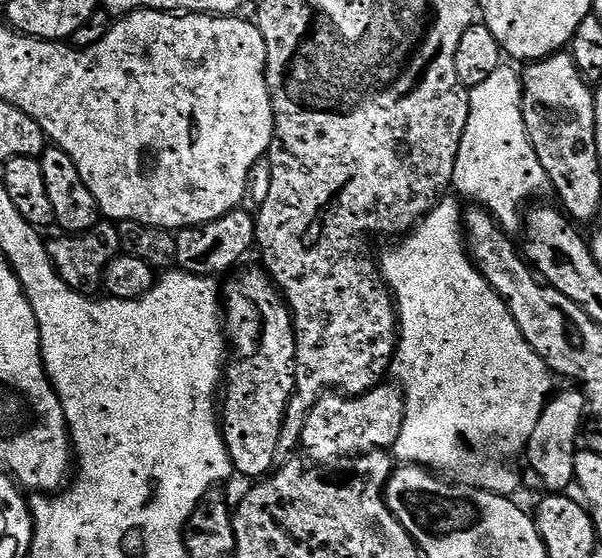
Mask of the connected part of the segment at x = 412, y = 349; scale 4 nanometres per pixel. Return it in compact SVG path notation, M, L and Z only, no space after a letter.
M445 196L438 201L437 205L425 215L424 219L417 223L408 234L400 239L401 242L394 245L387 252L381 263L379 263L380 273L383 275L383 282L386 287L398 299L405 298L405 322L403 318L403 337L398 341L396 347L395 361L392 363L391 374L401 381L400 389L404 395L404 420L401 432L395 445L395 454L398 459L405 462L415 462L425 465L425 468L439 469L439 472L453 472L455 476L466 478L472 485L477 485L484 490L499 493L506 496L512 495L516 490L519 478L523 478L527 473L532 473L533 441L537 438L537 432L542 431L543 419L547 414L547 403L554 393L554 375L551 373L547 363L543 361L533 351L531 344L520 331L519 324L512 318L508 305L504 299L497 294L492 284L485 279L485 275L477 269L468 249L467 239L463 233L463 206L456 197Z

